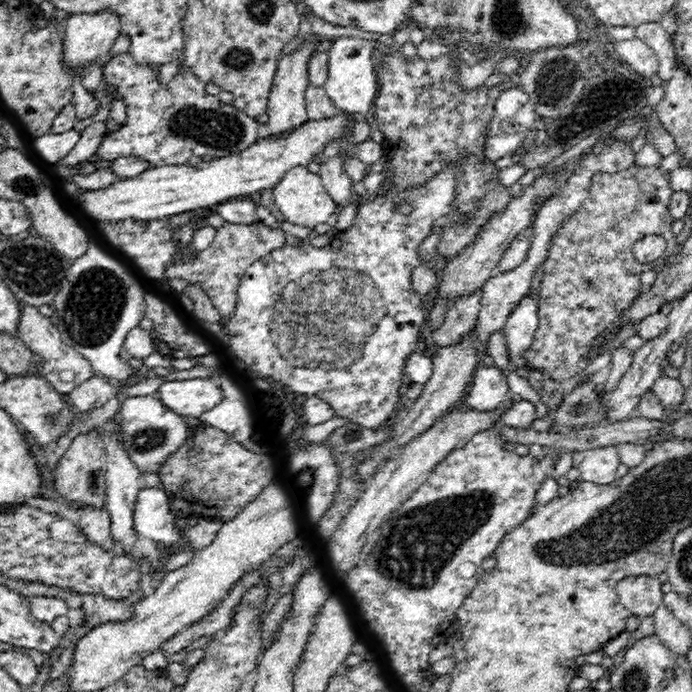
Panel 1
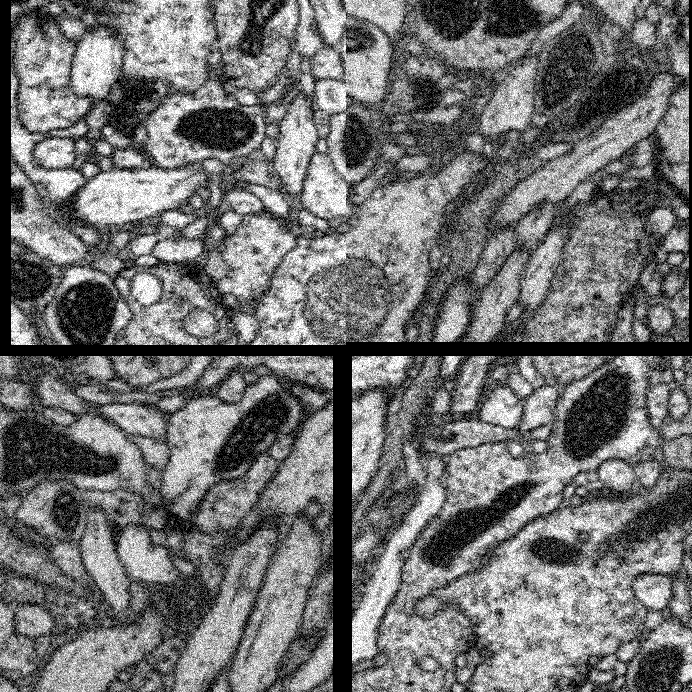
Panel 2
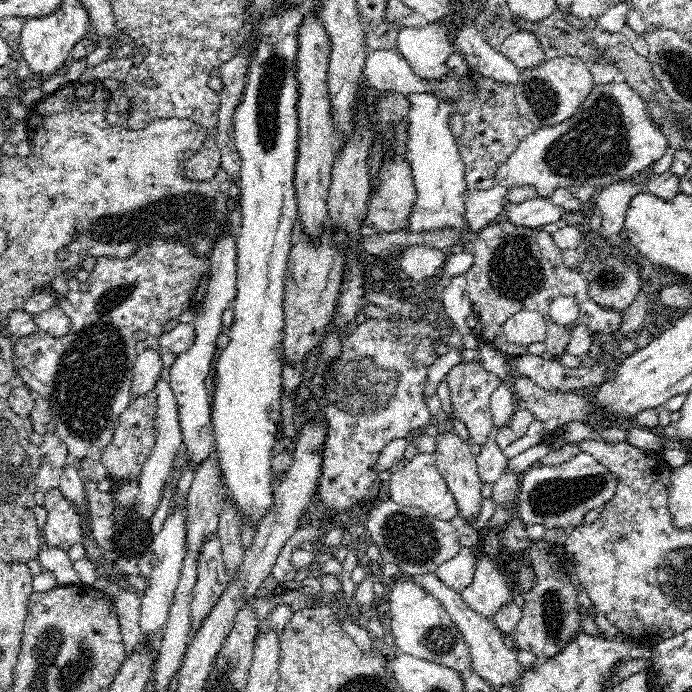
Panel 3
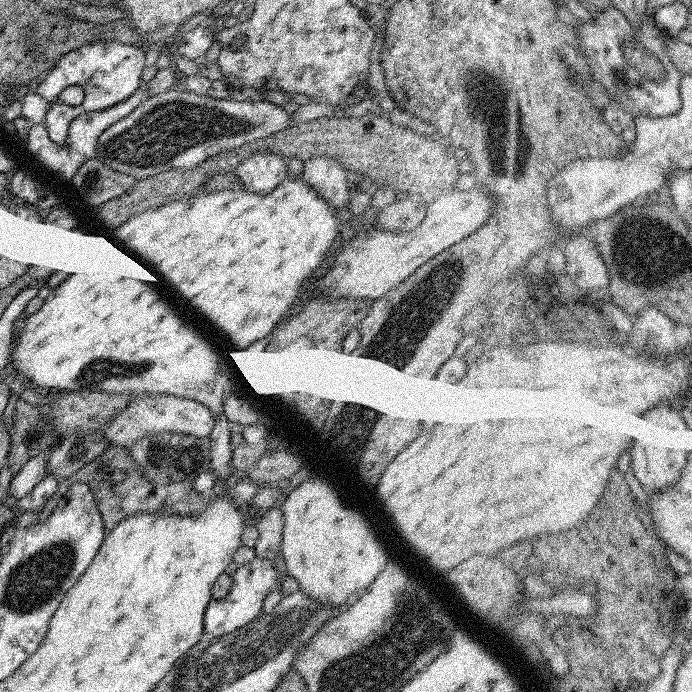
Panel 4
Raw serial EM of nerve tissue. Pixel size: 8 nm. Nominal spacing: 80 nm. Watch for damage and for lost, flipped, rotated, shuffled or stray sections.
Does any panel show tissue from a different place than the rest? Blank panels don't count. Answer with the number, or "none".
4

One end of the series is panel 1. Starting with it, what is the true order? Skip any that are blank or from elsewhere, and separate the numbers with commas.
1, 2, 3

